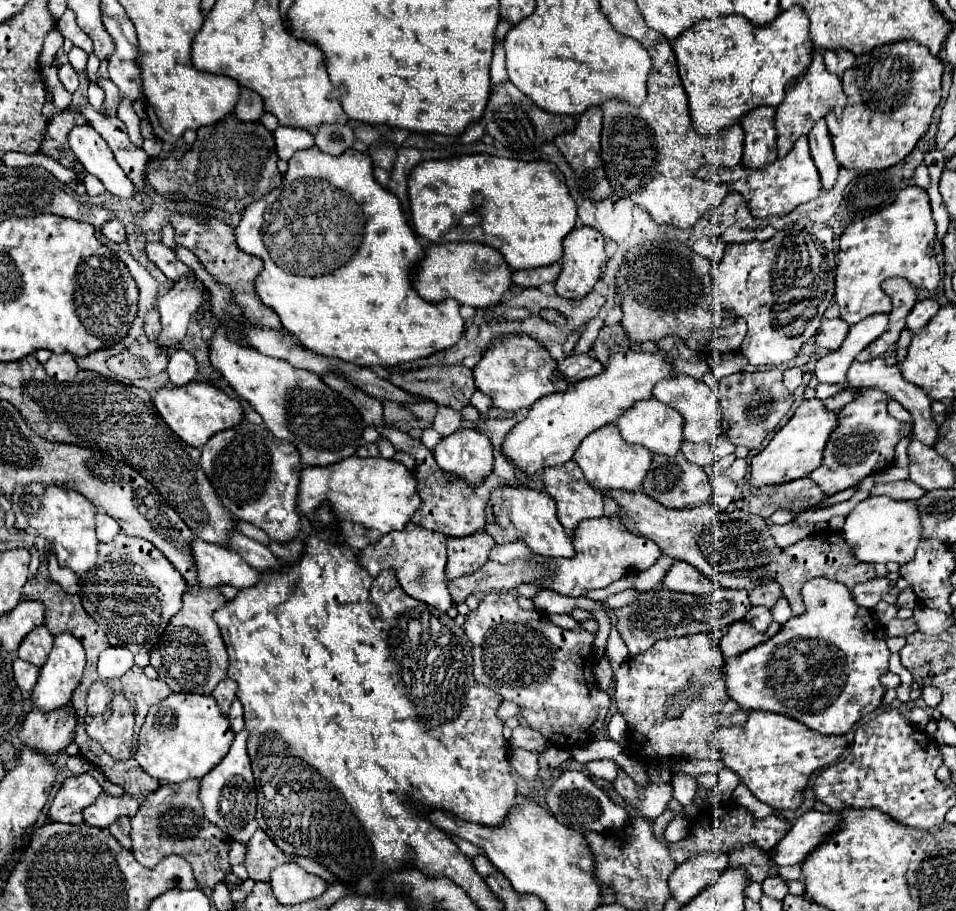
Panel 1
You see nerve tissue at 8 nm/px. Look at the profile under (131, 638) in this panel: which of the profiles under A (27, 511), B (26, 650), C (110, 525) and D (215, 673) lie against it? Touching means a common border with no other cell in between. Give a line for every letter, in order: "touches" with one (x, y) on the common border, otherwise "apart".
A: touches (95, 563)
B: apart
C: touches (111, 539)
D: touches (169, 621)

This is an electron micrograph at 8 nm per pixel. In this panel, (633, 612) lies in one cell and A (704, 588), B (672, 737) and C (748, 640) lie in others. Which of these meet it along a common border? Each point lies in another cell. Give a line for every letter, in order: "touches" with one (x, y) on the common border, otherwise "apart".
A: touches (688, 593)
B: touches (676, 636)
C: touches (732, 622)

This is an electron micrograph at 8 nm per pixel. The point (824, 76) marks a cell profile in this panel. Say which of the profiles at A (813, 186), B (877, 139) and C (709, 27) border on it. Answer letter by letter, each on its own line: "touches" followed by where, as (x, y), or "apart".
A: touches (792, 146)
B: touches (844, 104)
C: touches (796, 79)

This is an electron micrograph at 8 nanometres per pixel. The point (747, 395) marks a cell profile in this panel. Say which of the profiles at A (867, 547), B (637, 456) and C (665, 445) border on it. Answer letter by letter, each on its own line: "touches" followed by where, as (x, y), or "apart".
A: apart
B: apart
C: apart

